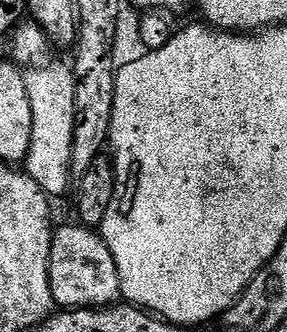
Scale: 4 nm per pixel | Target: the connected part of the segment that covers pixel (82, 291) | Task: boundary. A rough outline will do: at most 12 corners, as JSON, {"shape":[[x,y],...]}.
{"shape":[[58,225],[49,284],[58,307],[108,308],[121,298],[100,233]]}

